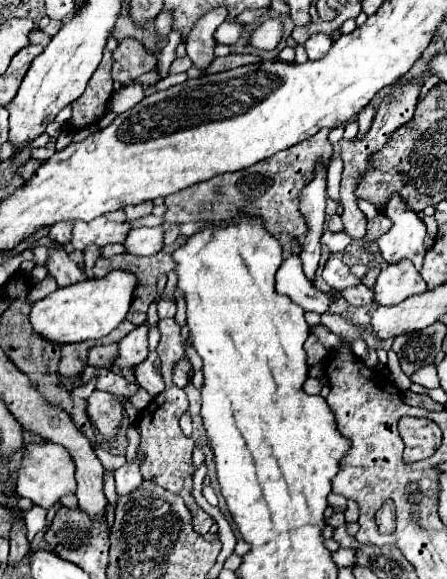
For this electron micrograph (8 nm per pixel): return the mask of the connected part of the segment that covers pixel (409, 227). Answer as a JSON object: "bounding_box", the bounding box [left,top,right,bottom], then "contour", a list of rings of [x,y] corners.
{"bounding_box":[376,195,426,271],"contour":[[[394,195],[390,199],[390,207],[384,209],[384,215],[392,219],[392,229],[376,239],[380,247],[380,255],[386,263],[400,263],[404,259],[412,261],[420,271],[424,263],[424,237],[426,227],[422,219],[408,209],[402,197]]]}

